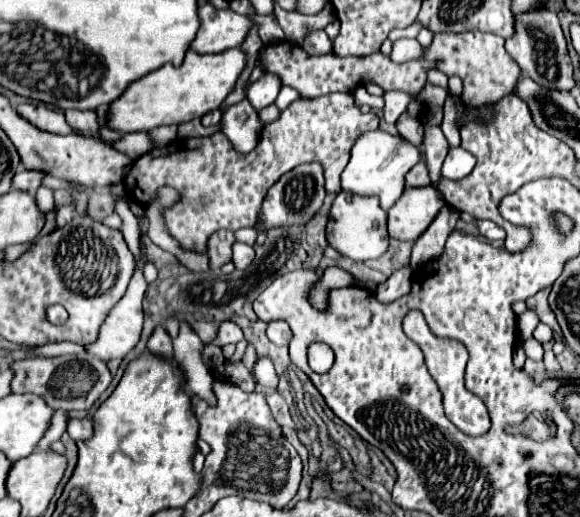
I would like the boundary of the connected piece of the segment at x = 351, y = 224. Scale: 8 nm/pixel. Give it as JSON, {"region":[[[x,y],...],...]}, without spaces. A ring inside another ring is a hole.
{"region":[[[340,192],[332,204],[330,216],[328,216],[328,226],[326,226],[326,238],[328,244],[338,250],[342,256],[348,256],[352,260],[372,260],[378,258],[380,254],[384,254],[388,250],[388,232],[386,232],[386,212],[380,208],[376,198],[352,198],[352,202],[346,200],[346,194]]]}

